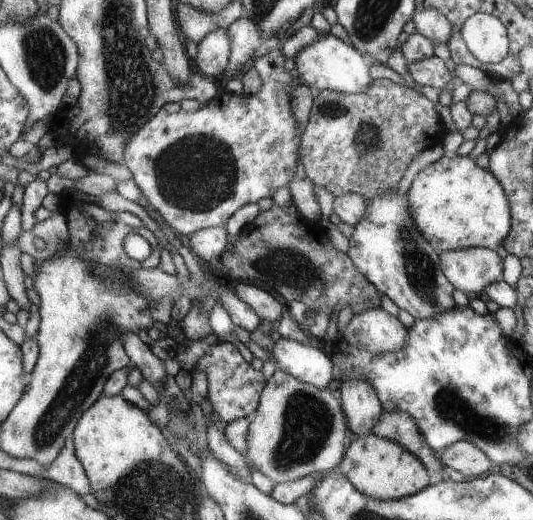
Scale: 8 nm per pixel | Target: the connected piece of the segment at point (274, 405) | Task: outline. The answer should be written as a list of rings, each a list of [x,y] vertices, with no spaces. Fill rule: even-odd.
[[[277,368],[269,383],[265,383],[264,394],[250,420],[246,464],[253,463],[255,469],[277,485],[296,481],[313,471],[332,469],[343,461],[348,420],[338,392],[329,386],[315,387]]]

